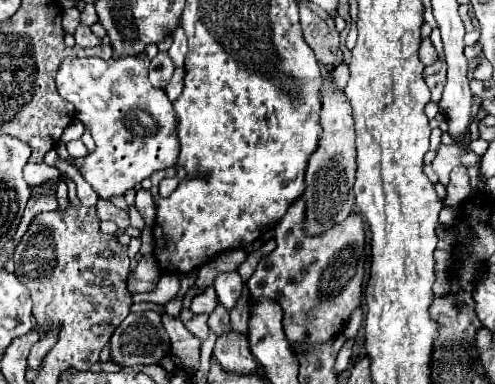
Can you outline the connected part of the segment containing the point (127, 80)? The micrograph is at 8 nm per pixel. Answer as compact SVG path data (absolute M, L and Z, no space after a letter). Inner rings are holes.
M146 55L108 59L108 61L98 57L84 57L84 59L68 57L62 61L56 73L58 93L66 101L74 103L78 119L84 123L84 127L90 129L92 139L96 143L94 153L88 153L86 157L78 159L68 157L68 161L78 169L78 173L86 179L86 183L92 185L92 189L100 195L100 199L124 195L128 189L136 187L142 179L150 177L150 173L174 165L178 157L178 139L174 137L174 109L164 89L152 87L148 79L148 65L150 59Z

